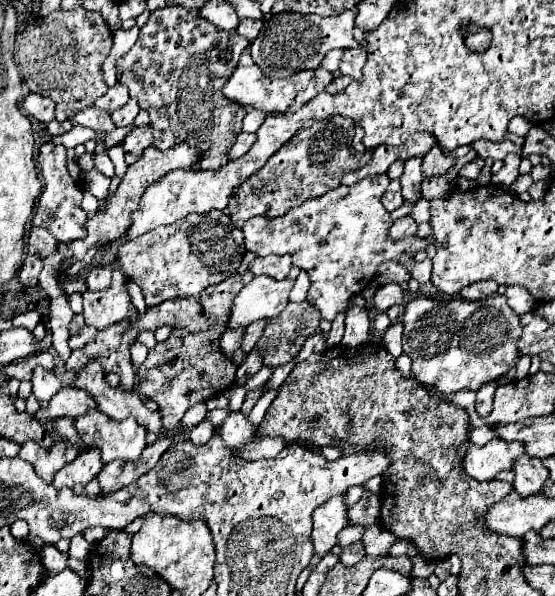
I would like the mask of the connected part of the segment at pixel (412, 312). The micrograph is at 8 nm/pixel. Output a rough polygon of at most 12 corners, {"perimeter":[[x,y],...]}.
{"perimeter":[[415,296],[403,352],[441,394],[477,392],[521,358],[519,314]]}

